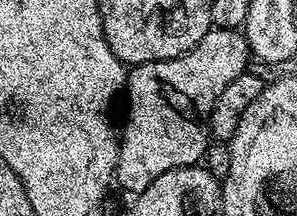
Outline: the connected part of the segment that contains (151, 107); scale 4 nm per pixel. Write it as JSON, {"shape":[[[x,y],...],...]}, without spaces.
{"shape":[[[212,28],[201,40],[197,42],[192,49],[187,53],[182,53],[179,57],[173,59],[165,59],[164,61],[146,61],[144,65],[134,66],[126,74],[125,77],[125,97],[127,93],[127,118],[123,121],[123,129],[121,125],[121,136],[119,137],[119,148],[117,156],[113,161],[113,177],[125,192],[130,195],[138,195],[146,191],[149,186],[157,179],[161,179],[161,175],[165,175],[165,171],[173,169],[180,169],[186,165],[199,165],[200,162],[206,158],[207,146],[209,144],[209,118],[213,111],[213,103],[217,103],[217,95],[221,95],[221,91],[225,91],[225,87],[229,87],[229,83],[233,83],[233,79],[237,79],[237,75],[248,72],[249,65],[247,60],[252,60],[253,54],[249,46],[247,46],[247,39],[238,29],[217,29]]]}

